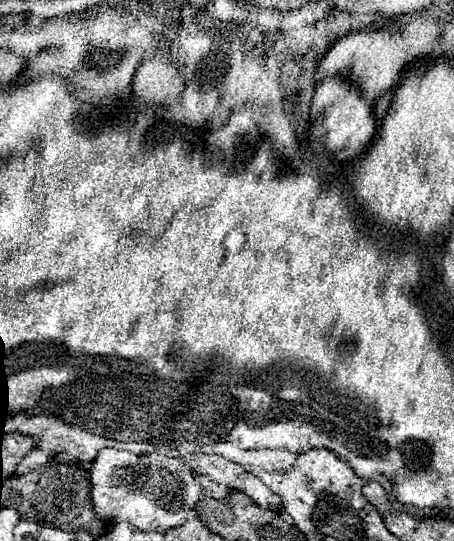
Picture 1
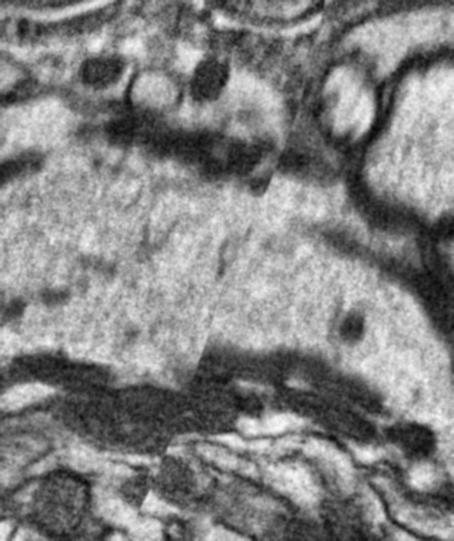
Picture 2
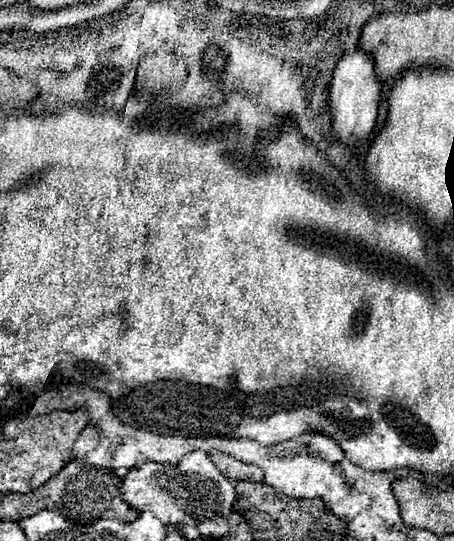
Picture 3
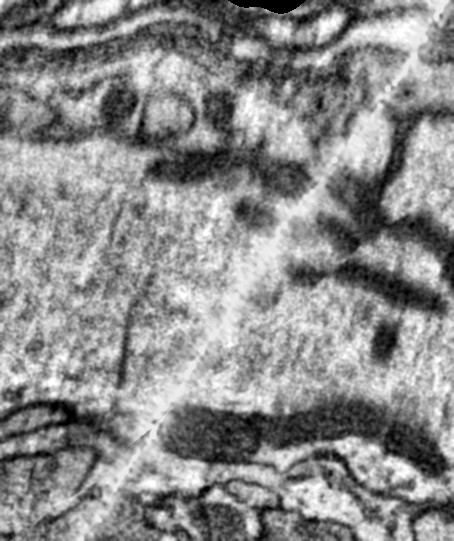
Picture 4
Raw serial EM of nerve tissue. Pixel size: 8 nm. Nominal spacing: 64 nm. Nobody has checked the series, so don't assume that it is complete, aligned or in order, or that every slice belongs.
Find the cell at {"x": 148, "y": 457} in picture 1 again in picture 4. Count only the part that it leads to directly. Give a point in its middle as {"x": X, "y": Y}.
{"x": 230, "y": 527}

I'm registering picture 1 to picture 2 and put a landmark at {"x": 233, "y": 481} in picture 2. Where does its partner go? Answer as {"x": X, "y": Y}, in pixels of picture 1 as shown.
{"x": 229, "y": 493}

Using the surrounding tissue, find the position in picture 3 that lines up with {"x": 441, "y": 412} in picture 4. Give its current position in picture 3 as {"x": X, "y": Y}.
{"x": 421, "y": 381}

